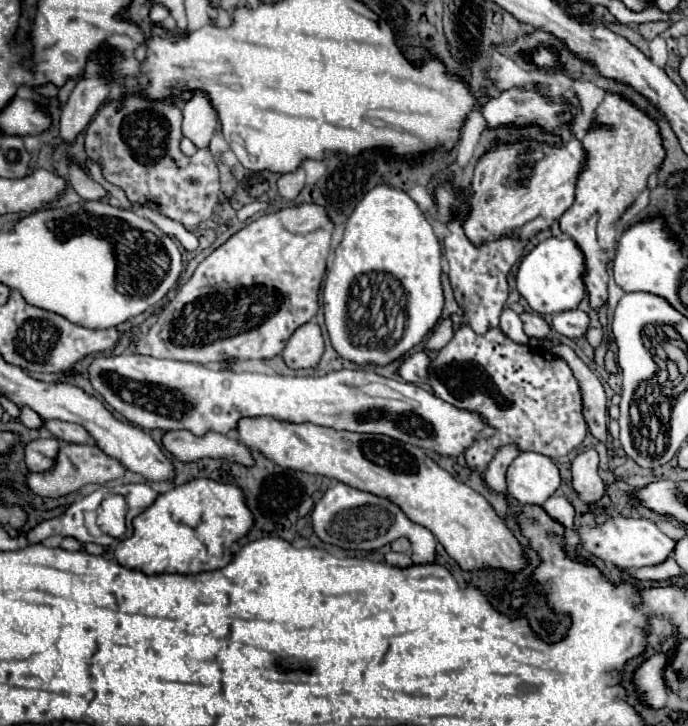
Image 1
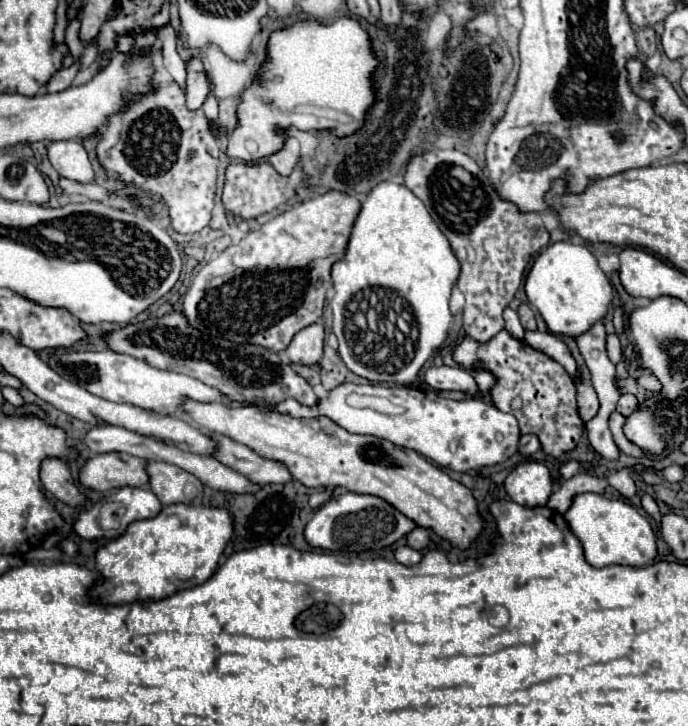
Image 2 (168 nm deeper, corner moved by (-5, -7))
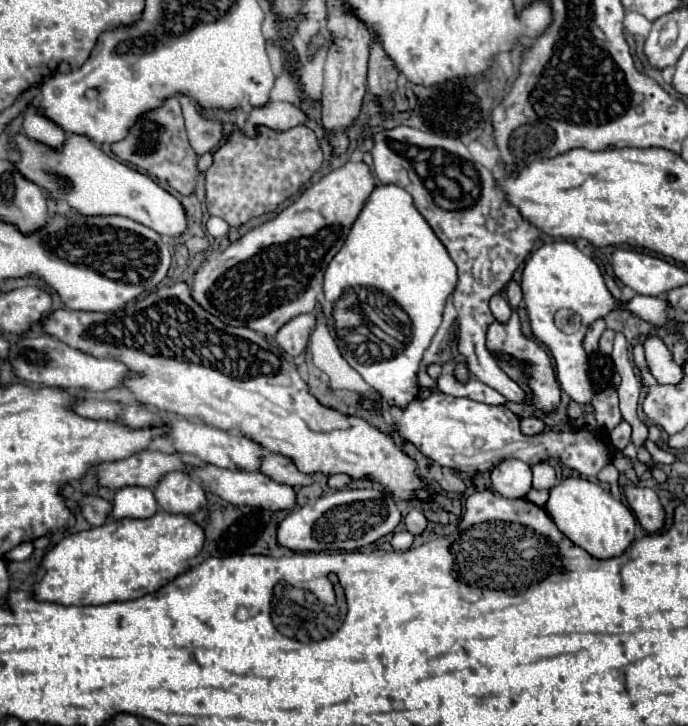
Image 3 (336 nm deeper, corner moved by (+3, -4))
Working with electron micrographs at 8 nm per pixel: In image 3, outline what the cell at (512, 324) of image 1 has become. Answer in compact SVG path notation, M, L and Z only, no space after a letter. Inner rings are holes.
M495 294L495 296L491 298L491 312L493 312L493 316L495 316L497 322L507 324L507 320L509 320L509 316L511 316L511 306L507 304L507 300L505 300L503 296Z

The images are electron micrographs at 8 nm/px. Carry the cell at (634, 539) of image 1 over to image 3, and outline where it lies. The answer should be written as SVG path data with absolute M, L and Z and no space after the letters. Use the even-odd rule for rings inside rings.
M567 478L565 482L551 488L545 510L551 514L559 530L571 538L571 542L583 546L583 550L587 550L593 558L617 558L635 540L637 522L633 512L598 483L583 478Z

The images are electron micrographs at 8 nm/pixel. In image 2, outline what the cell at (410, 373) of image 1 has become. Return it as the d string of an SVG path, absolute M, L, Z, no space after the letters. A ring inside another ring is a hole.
M429 367L425 373L425 383L433 389L453 389L471 397L479 397L475 379L463 367Z

